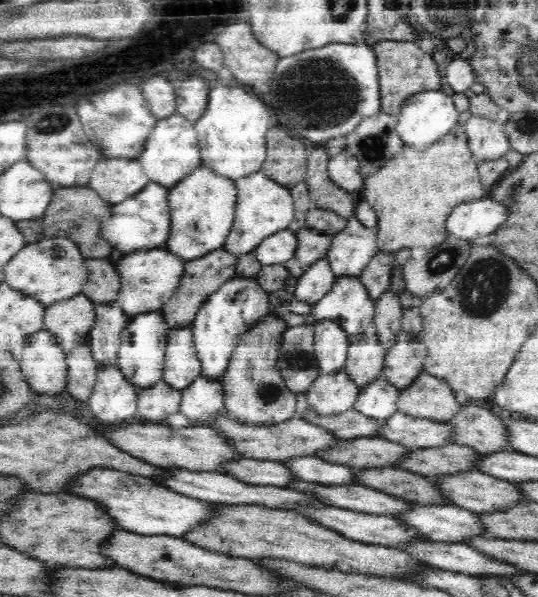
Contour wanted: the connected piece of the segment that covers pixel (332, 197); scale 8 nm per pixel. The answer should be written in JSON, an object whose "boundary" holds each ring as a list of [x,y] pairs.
{"boundary":[[[321,148],[313,150],[308,155],[307,174],[303,176],[303,181],[307,183],[307,190],[311,197],[313,206],[322,209],[331,209],[339,213],[343,218],[349,220],[354,212],[358,202],[356,194],[338,187],[335,182],[329,178],[327,166],[330,157],[327,150]]]}

